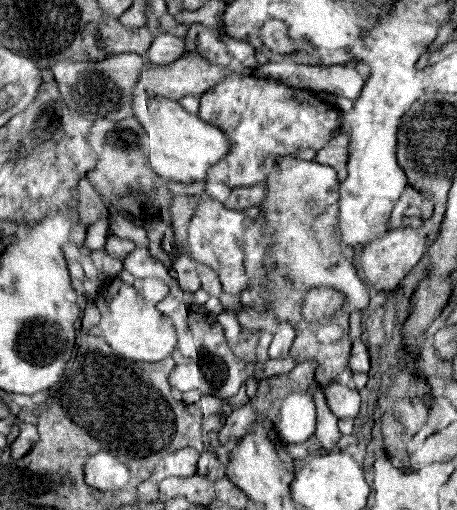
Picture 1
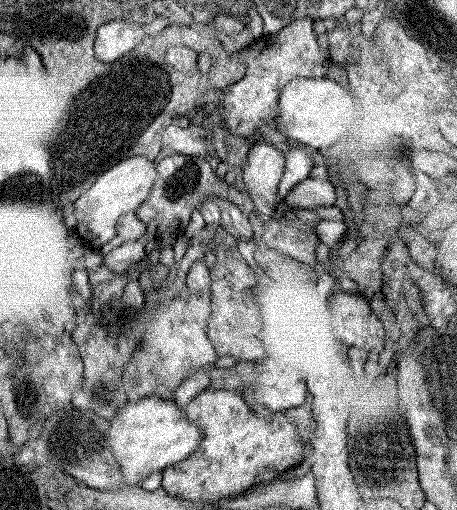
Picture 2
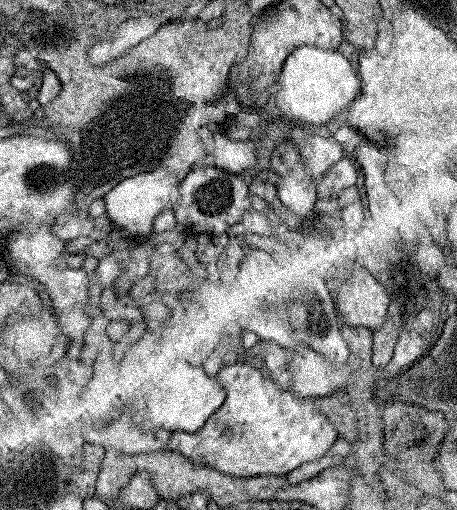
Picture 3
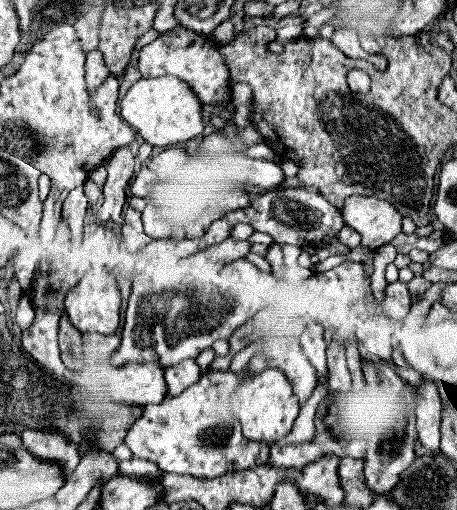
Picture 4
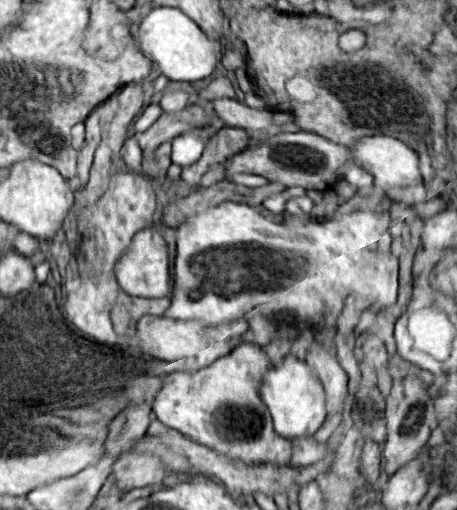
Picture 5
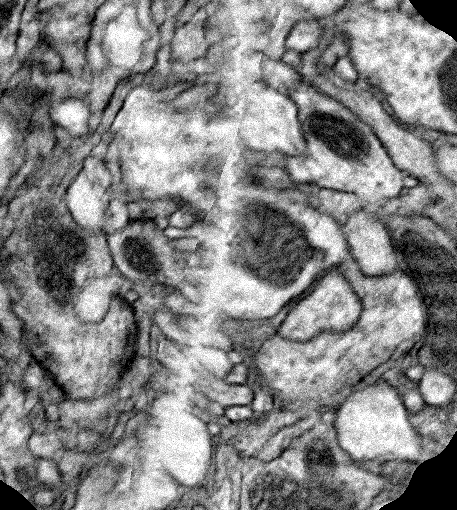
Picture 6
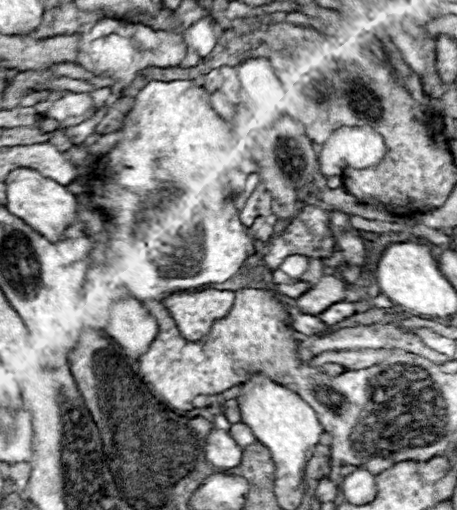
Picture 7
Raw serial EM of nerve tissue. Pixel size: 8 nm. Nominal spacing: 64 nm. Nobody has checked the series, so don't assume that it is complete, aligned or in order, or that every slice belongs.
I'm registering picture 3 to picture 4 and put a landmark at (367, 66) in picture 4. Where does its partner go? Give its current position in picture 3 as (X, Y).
(114, 54)

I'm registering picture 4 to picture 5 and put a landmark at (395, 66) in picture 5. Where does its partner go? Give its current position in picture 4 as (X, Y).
(397, 123)

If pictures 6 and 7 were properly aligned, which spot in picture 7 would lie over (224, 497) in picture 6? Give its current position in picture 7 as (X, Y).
(442, 346)

